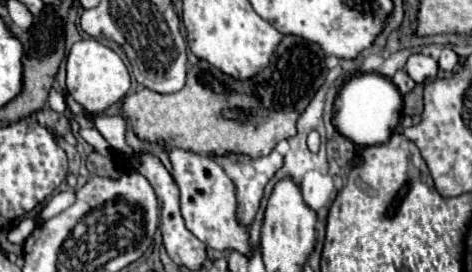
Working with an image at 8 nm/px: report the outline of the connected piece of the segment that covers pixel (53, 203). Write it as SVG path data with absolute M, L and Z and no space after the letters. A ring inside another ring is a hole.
M65 190L65 192L57 192L53 194L53 198L47 202L47 206L43 208L43 212L39 214L37 220L47 220L59 212L63 212L65 208L69 208L75 202L75 190Z

